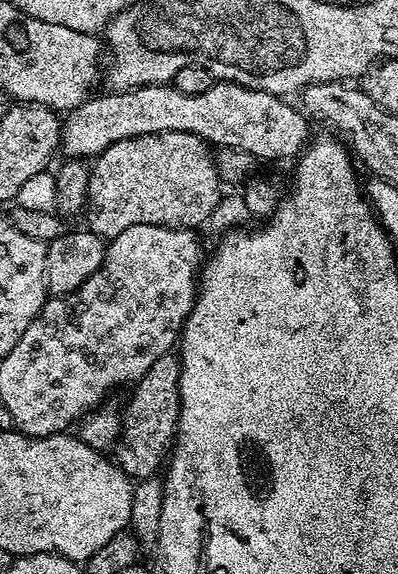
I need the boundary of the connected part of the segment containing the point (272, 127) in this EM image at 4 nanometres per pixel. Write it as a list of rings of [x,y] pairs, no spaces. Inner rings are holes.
[[[218,81],[200,95],[184,95],[184,91],[176,91],[173,83],[109,92],[103,97],[92,95],[65,114],[60,149],[67,158],[93,159],[112,143],[120,143],[120,139],[180,131],[196,135],[214,147],[236,148],[255,159],[282,161],[285,157],[297,158],[311,136],[307,118],[286,102],[289,100],[231,81]]]

